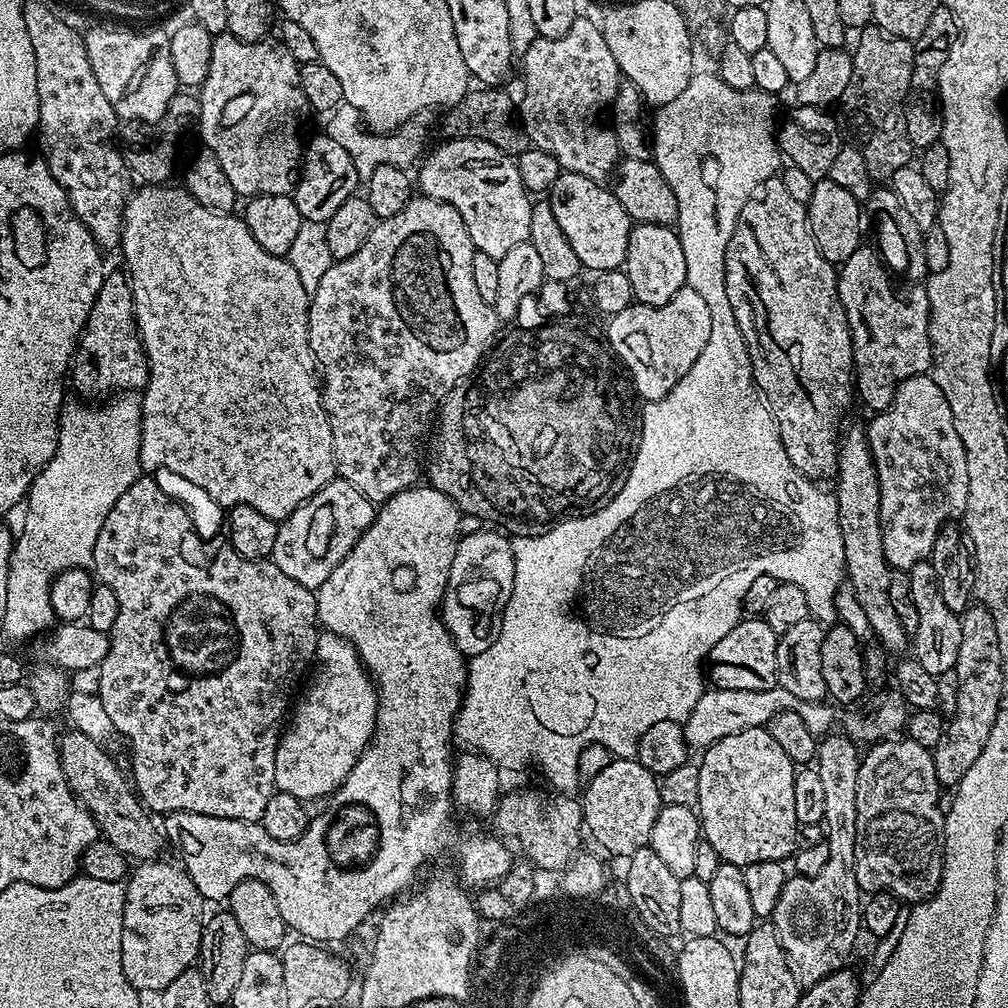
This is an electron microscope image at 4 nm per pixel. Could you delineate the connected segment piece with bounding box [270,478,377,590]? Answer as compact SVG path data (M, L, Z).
M333 478L329 484L322 486L318 494L314 494L305 504L300 504L285 520L279 521L278 538L274 541L271 561L294 578L298 586L318 589L330 574L334 574L334 566L350 554L350 550L362 538L362 534L371 526L377 509L371 500L358 490L358 486L350 486L350 482Z

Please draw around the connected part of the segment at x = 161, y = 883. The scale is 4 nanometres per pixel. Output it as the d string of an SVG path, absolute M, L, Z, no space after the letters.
M157 858L137 863L131 869L124 884L124 913L122 914L122 970L136 991L141 994L164 991L178 974L197 963L200 954L200 939L204 933L206 901L204 895L194 886L183 863L175 859Z

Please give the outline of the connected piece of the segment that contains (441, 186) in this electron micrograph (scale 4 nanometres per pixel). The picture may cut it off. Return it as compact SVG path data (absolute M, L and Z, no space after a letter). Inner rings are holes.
M449 139L444 143L448 144L434 149L433 152L431 149L426 159L419 165L419 168L421 167L420 180L418 176L419 191L425 196L454 206L454 210L462 214L462 222L466 222L466 230L470 234L475 251L490 254L490 258L501 260L512 247L527 244L530 234L530 210L534 200L523 185L517 161L490 142Z

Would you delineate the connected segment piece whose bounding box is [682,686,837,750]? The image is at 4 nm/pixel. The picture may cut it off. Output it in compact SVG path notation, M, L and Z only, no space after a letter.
M712 686L698 698L694 710L682 725L689 749L703 750L730 734L738 734L742 730L763 728L768 725L770 718L774 718L774 714L783 712L798 714L798 718L802 718L802 722L806 722L806 730L810 730L818 738L823 738L833 731L832 723L836 720L835 710L837 711L831 703L824 700L802 702L802 698L794 698L794 694L790 694L790 690L779 686L770 690L726 690Z

